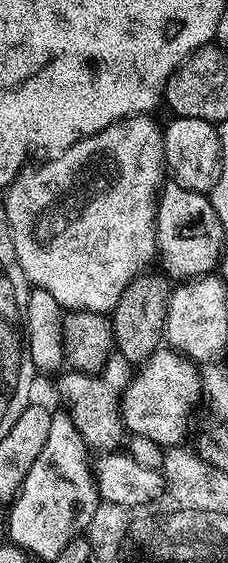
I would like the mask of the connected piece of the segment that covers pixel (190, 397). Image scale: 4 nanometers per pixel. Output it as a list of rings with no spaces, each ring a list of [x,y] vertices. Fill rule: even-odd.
[[[161,347],[150,355],[143,365],[139,366],[138,372],[132,381],[124,389],[119,398],[120,413],[124,420],[125,430],[131,436],[146,435],[146,439],[154,439],[154,443],[165,447],[176,447],[188,433],[188,420],[196,409],[196,404],[202,401],[202,373],[195,360],[177,353],[171,347]]]

